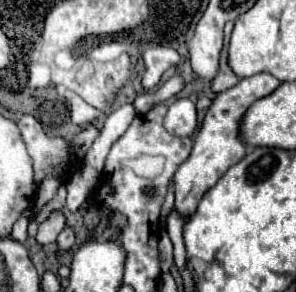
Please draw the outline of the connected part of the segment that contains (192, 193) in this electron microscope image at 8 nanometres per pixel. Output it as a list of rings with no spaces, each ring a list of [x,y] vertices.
[[[255,74],[249,78],[239,80],[233,88],[215,94],[199,132],[195,134],[193,140],[193,150],[189,154],[189,158],[177,168],[175,176],[173,176],[173,186],[175,186],[175,206],[183,216],[189,216],[191,212],[195,212],[201,196],[233,166],[237,164],[237,160],[241,160],[247,154],[247,146],[241,140],[241,120],[247,112],[247,108],[257,102],[259,98],[265,98],[269,94],[273,94],[279,88],[279,80],[271,74]]]

